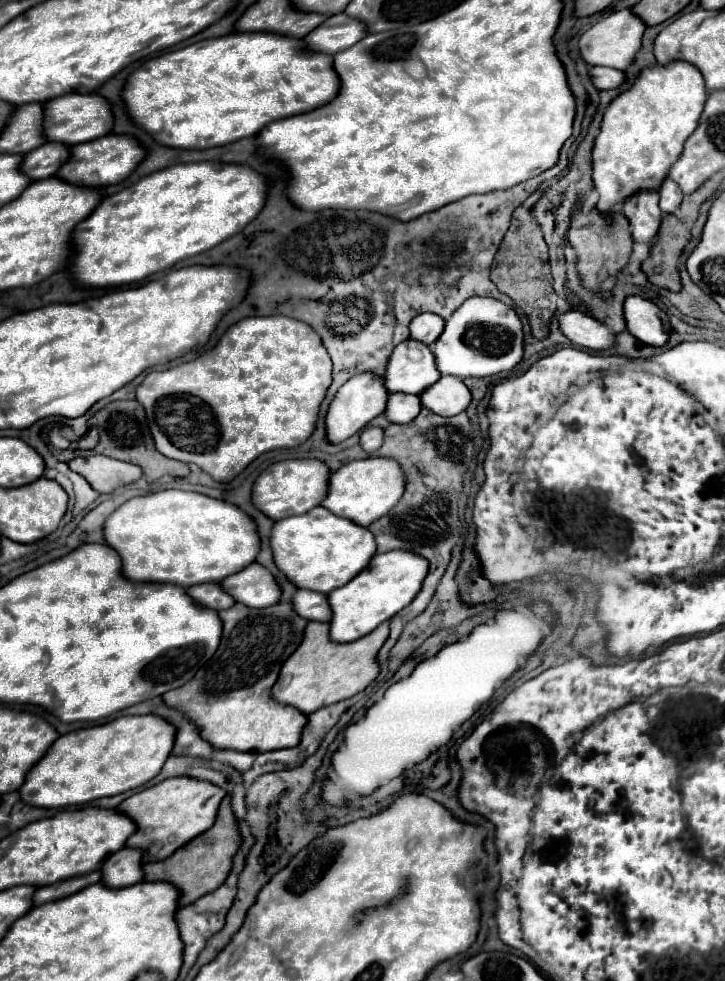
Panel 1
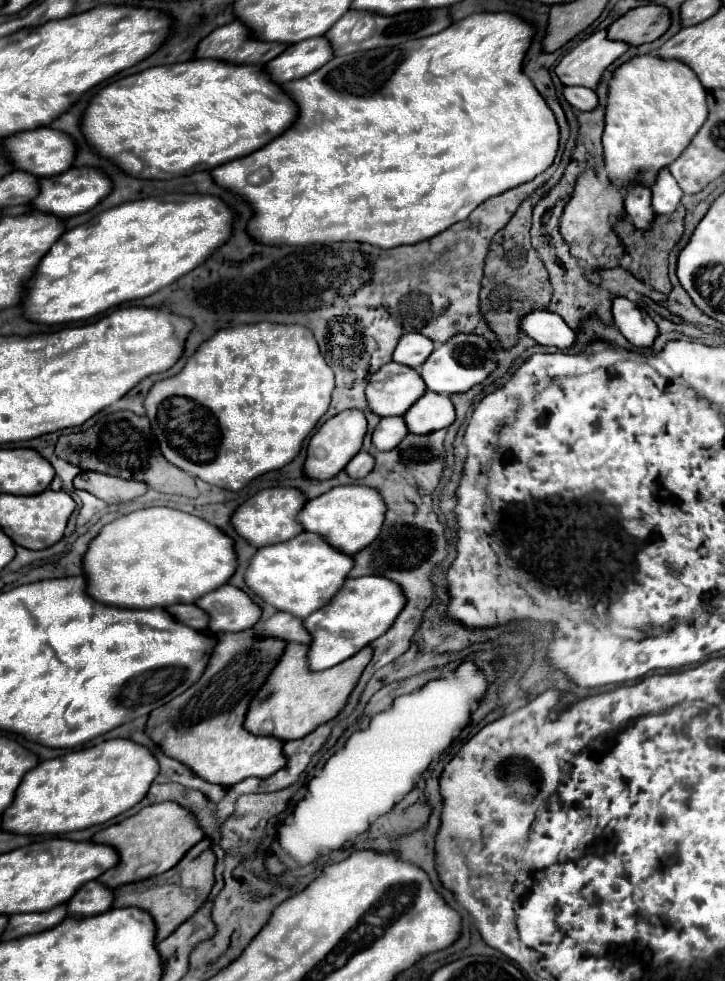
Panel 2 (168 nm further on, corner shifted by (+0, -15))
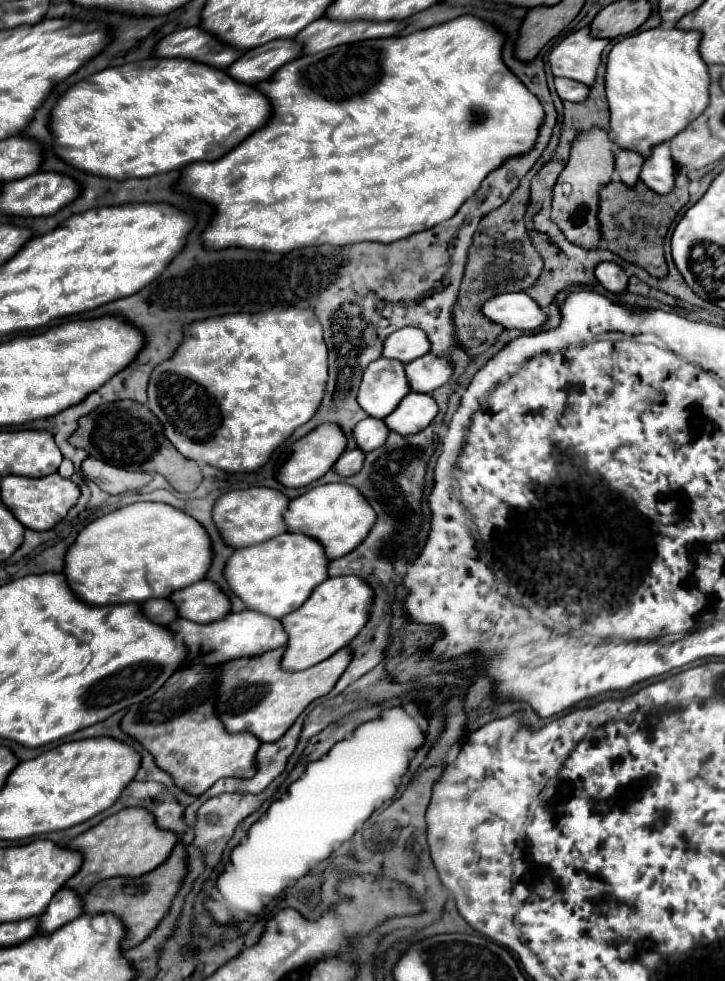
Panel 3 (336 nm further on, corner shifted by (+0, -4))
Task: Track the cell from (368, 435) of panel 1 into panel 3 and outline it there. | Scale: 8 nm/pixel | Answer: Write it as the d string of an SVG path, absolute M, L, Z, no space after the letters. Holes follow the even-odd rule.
M350 449L350 451L344 451L342 457L334 463L334 471L342 477L350 477L352 473L360 471L362 465L364 465L364 457L366 453L362 449Z

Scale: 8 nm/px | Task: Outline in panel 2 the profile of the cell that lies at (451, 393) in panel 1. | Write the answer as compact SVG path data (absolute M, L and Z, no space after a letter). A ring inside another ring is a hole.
M426 392L404 414L404 422L408 424L410 434L430 434L440 428L448 428L454 418L456 412L448 396L440 396L436 392Z

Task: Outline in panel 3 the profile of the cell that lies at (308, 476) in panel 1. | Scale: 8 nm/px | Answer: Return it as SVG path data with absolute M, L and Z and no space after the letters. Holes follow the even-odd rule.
M250 487L244 491L230 491L216 501L212 519L220 529L224 541L240 549L240 545L256 545L260 541L268 541L268 537L276 537L284 533L288 529L284 521L288 503L290 499L284 493L270 487Z

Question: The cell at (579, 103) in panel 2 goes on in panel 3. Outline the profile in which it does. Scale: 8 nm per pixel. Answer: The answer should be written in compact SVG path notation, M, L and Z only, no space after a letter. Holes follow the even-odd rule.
M554 79L554 85L556 85L556 91L558 95L564 99L564 101L586 101L588 93L590 93L590 87L588 85L582 85L574 79Z

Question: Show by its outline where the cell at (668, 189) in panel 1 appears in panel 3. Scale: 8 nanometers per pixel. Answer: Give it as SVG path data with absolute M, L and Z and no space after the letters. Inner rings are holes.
M668 143L656 145L656 149L652 149L652 155L644 161L640 179L658 195L666 195L674 189L674 161L670 157Z

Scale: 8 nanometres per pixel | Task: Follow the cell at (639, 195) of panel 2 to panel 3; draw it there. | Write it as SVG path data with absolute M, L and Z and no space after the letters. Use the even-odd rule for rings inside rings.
M620 149L618 155L616 155L616 171L622 179L624 185L636 185L640 181L640 171L642 171L642 165L644 165L644 157L640 157L638 153L632 153L632 151L624 151Z

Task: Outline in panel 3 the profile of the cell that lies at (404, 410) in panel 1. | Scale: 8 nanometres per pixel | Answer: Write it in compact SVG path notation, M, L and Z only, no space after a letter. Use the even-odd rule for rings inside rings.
M376 417L362 419L354 429L354 437L358 441L358 447L366 453L370 449L384 445L384 441L388 439L388 433L390 433L390 429L386 427L386 423L382 419L376 419Z

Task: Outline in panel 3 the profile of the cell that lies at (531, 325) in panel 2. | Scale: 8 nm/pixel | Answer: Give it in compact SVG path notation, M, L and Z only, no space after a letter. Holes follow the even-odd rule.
M504 293L484 305L484 315L492 321L522 331L534 331L548 321L544 309L528 293Z

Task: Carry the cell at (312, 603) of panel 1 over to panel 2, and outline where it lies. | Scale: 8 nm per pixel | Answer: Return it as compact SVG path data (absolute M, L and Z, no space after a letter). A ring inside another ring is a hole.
M276 612L272 618L258 622L254 630L264 632L264 636L280 636L280 640L288 640L288 642L300 642L300 644L310 642L310 634L304 630L302 620L286 612Z

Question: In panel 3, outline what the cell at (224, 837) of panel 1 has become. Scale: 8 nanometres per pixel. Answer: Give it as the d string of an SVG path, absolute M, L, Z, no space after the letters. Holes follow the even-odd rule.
M178 843L174 847L174 851L170 853L170 857L160 867L156 867L154 871L150 871L142 877L134 877L134 879L114 877L114 879L104 879L104 881L96 883L84 895L84 913L88 913L88 915L114 913L114 915L118 915L126 925L126 937L122 941L122 949L132 949L132 947L140 945L158 927L158 923L166 917L166 913L170 911L172 899L180 891L186 875L188 875L188 857L186 857L184 845Z

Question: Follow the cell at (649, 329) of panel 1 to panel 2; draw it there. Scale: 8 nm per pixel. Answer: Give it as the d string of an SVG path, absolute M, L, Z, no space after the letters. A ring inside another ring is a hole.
M618 296L612 302L612 316L618 330L634 344L634 346L650 346L658 334L656 324L648 316L646 310L642 310L636 302Z

